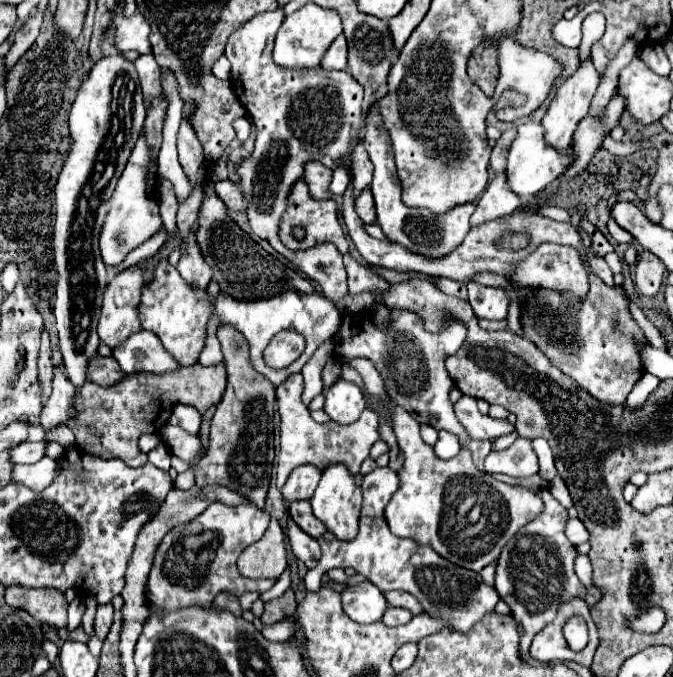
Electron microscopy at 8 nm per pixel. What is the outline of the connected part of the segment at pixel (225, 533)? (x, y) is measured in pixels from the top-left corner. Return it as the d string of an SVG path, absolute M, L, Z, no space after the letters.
M212 503L196 519L168 531L154 555L150 577L146 583L148 603L152 611L178 611L180 607L192 605L210 607L214 603L214 597L222 591L236 597L248 591L268 591L274 585L272 581L246 579L236 567L238 555L248 545L262 539L268 523L270 515L266 511L260 511L258 507L252 507L250 503L240 503L234 507Z

